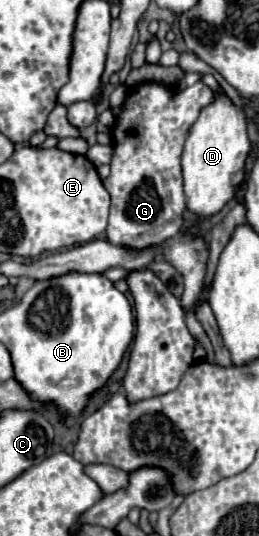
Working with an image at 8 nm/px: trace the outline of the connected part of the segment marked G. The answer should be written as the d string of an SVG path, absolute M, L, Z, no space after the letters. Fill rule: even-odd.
M202 81L176 91L162 83L140 83L126 91L122 111L112 125L114 155L110 175L102 181L110 193L110 217L106 235L114 245L158 245L176 237L184 225L180 155L186 135L200 111L214 101L214 93Z

